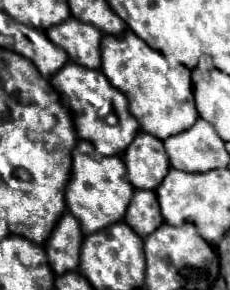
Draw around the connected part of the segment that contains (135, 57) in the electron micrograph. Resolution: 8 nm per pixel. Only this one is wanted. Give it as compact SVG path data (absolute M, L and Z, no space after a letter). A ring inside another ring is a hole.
M125 30L117 36L105 34L101 40L101 72L129 100L131 114L147 134L165 140L195 124L199 118L191 88L191 70L174 56L163 56L143 42L135 32Z

